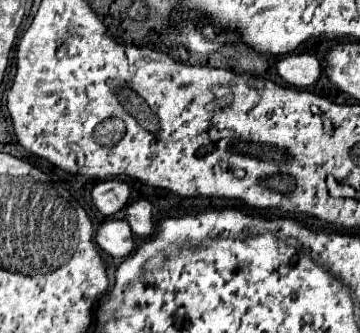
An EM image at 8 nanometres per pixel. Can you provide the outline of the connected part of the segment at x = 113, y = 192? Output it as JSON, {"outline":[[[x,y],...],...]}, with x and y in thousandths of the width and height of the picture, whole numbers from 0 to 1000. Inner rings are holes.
{"outline":[[[300,538],[267,550],[256,568],[256,610],[283,646],[317,646],[350,622],[361,598],[361,562],[333,538]]]}

